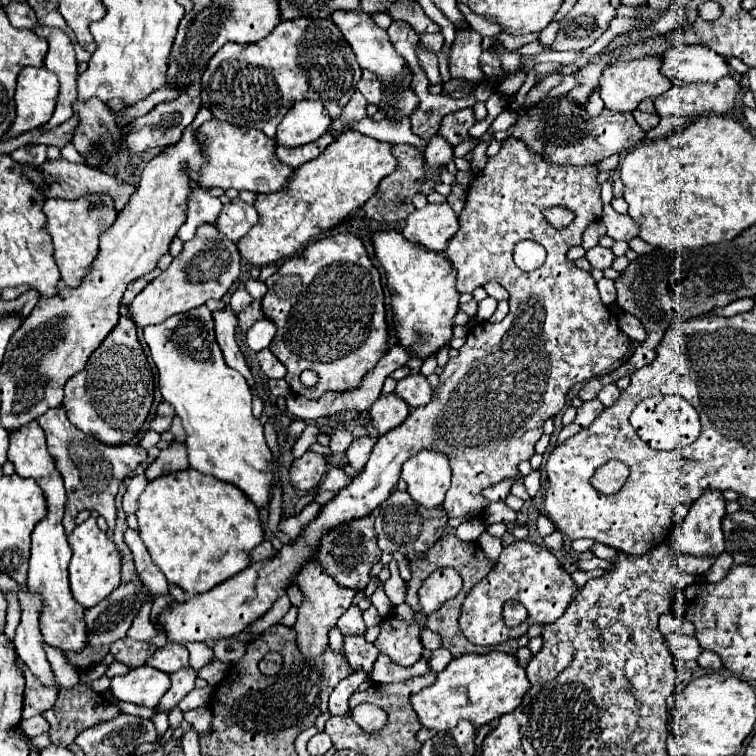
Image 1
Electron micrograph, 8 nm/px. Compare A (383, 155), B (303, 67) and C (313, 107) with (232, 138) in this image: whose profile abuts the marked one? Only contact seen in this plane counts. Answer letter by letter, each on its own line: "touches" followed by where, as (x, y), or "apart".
A: touches (296, 168)
B: touches (243, 127)
C: touches (297, 145)

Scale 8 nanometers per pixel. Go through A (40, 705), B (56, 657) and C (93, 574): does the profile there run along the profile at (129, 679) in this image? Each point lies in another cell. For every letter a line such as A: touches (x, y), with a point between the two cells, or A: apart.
A: apart
B: apart
C: apart

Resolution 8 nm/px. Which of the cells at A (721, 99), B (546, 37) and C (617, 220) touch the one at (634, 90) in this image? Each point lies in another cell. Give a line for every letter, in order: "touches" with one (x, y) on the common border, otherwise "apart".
A: touches (663, 91)
B: apart
C: apart

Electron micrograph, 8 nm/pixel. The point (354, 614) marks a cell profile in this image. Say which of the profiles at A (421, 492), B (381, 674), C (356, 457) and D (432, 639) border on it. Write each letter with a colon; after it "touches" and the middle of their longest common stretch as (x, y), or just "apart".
A: apart
B: apart
C: apart
D: apart

